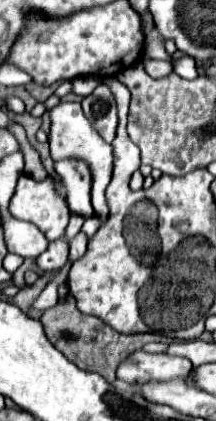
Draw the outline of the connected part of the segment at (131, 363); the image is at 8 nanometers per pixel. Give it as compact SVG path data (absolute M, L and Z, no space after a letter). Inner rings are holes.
M136 350L118 366L116 378L128 384L144 384L150 380L178 380L192 370L188 358L178 358L170 354L150 354Z

